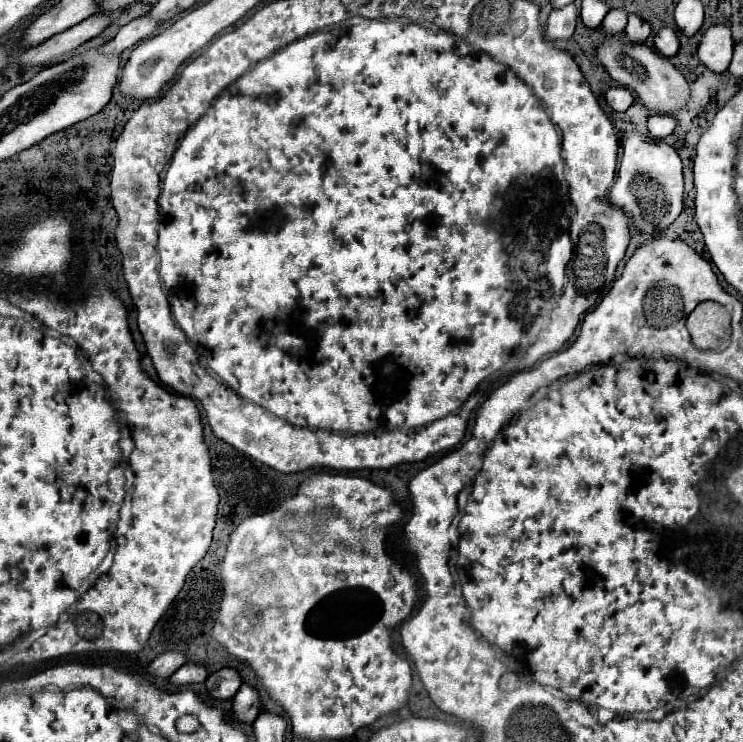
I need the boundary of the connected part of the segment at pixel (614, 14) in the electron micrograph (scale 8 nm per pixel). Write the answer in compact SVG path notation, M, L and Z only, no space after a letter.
M612 9L612 11L608 11L608 15L606 15L604 21L602 21L602 31L604 31L604 35L612 37L612 35L624 33L626 21L628 21L628 13L626 13L626 11L622 11L622 9Z

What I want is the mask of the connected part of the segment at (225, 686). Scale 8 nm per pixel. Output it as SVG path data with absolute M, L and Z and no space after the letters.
M220 669L206 679L206 689L208 689L210 697L216 701L232 699L236 695L236 691L240 689L240 685L242 685L242 681L240 681L240 675L236 673L236 669Z

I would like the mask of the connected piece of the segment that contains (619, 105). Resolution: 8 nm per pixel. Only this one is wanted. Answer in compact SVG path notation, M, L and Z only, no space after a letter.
M612 87L606 93L606 103L608 103L608 107L612 111L622 113L622 111L626 111L634 103L634 97L632 97L632 93L626 87Z

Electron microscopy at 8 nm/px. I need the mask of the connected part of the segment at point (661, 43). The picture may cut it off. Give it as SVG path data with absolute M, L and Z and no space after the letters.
M664 27L660 29L660 33L654 37L654 47L660 55L664 57L672 57L678 53L680 49L680 39L678 39L678 33L670 27Z

